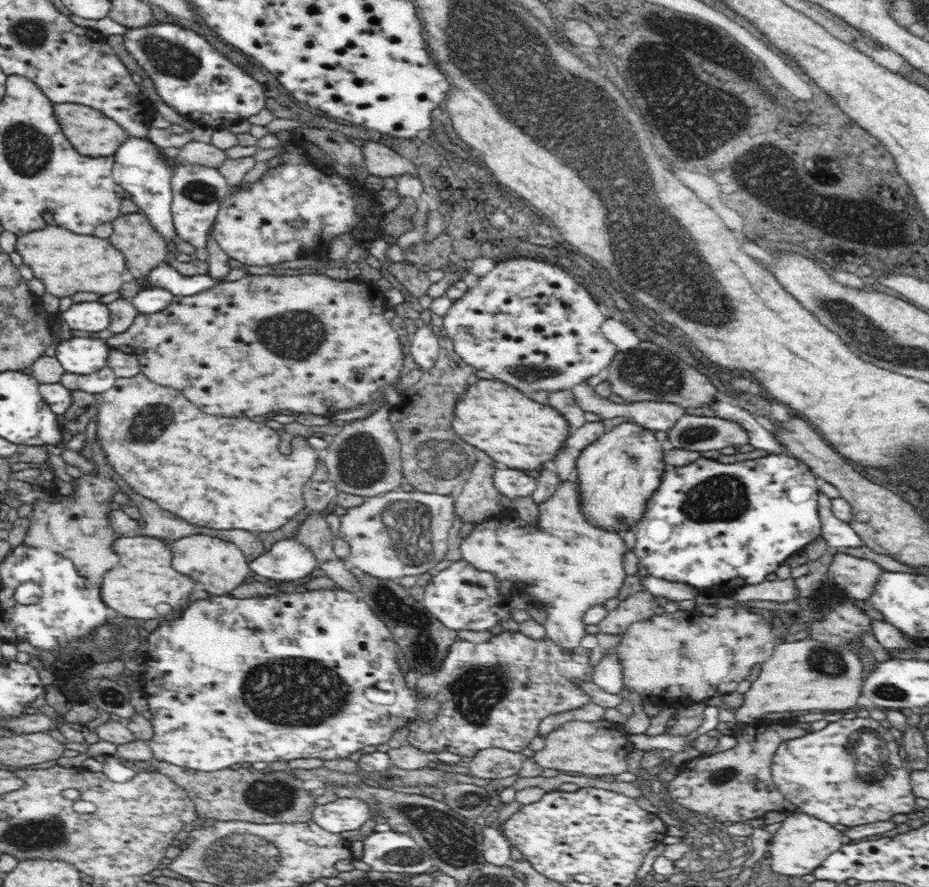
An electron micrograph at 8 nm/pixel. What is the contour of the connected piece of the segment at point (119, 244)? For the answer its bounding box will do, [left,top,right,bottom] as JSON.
[112,212,167,278]

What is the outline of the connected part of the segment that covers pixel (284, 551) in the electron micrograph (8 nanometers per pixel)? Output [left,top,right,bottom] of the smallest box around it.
[249,540,318,583]

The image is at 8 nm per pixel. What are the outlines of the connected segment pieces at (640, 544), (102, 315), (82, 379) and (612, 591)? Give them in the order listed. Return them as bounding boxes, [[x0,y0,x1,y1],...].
[[633,454,821,597],[59,301,110,332],[61,366,116,394],[461,480,628,653]]

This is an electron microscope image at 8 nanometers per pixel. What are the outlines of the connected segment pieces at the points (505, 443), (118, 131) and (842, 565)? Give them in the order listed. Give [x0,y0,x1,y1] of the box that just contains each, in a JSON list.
[[452,379,570,471],[54,103,128,156],[828,550,883,601]]

